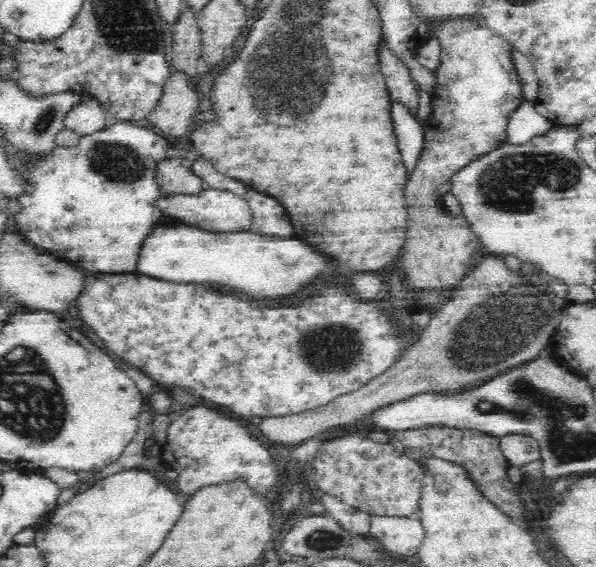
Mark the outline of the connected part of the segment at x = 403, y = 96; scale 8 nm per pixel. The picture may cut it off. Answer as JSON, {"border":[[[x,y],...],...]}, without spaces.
{"border":[[[384,42],[379,44],[379,64],[391,102],[403,105],[412,116],[417,117],[417,112],[419,112],[418,86],[412,81],[404,64],[394,57]]]}

